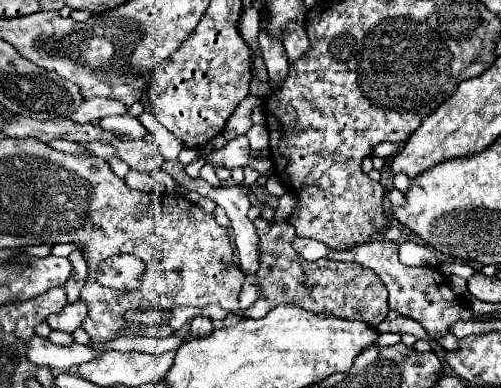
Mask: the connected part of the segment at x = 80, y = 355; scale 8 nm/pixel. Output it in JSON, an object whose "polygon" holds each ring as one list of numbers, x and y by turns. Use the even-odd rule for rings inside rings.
{"polygon":[[33,337,29,341,29,361,37,363,37,365,47,365,51,369,61,369,61,371,69,371,73,365,81,365,81,363,89,363,97,357,101,357,105,351,93,347,93,345,79,345,73,343,69,347,61,347,61,345,53,345,49,339,43,337]]}

